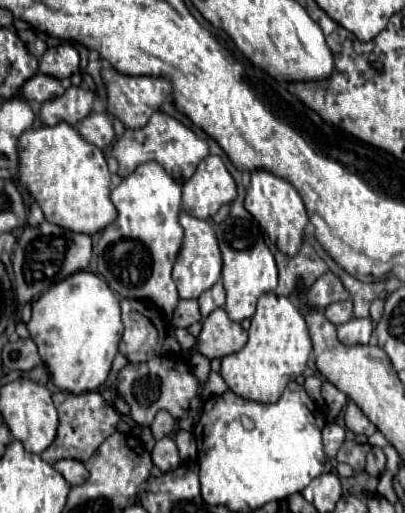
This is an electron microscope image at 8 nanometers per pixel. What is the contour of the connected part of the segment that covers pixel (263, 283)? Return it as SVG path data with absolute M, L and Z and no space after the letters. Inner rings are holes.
M228 215L220 225L218 225L218 243L222 251L222 281L226 289L226 313L232 321L244 321L250 319L256 311L256 301L260 295L270 293L278 285L278 269L274 255L264 243L262 231L254 219L238 219Z

